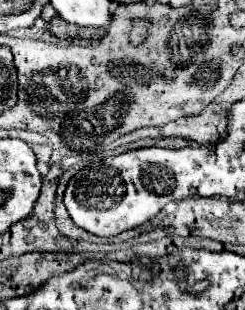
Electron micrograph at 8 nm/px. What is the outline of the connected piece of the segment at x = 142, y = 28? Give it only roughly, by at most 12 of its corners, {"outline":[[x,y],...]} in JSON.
{"outline":[[149,18],[133,20],[131,36],[133,46],[145,42],[149,26]]}

